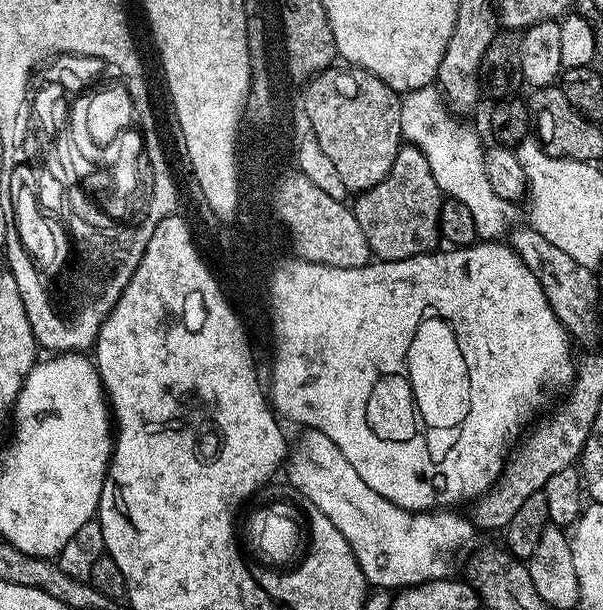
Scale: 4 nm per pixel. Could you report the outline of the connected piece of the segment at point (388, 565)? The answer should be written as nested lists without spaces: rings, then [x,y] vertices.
[[[306,430],[301,434],[303,436],[295,444],[293,441],[289,449],[284,472],[290,475],[291,486],[300,495],[307,496],[305,499],[315,504],[329,518],[332,526],[336,526],[336,530],[344,534],[348,546],[352,546],[356,554],[367,585],[378,590],[401,590],[417,584],[427,584],[430,580],[445,580],[453,573],[450,572],[454,568],[453,556],[458,551],[469,553],[475,547],[476,529],[465,515],[457,516],[454,513],[457,511],[454,510],[409,512],[406,508],[396,506],[388,498],[376,494],[376,490],[372,490],[368,482],[364,482],[364,478],[356,474],[356,466],[352,466],[352,462],[348,462],[344,454],[340,454],[340,446],[336,446],[336,442],[328,438],[328,434],[313,430]]]

